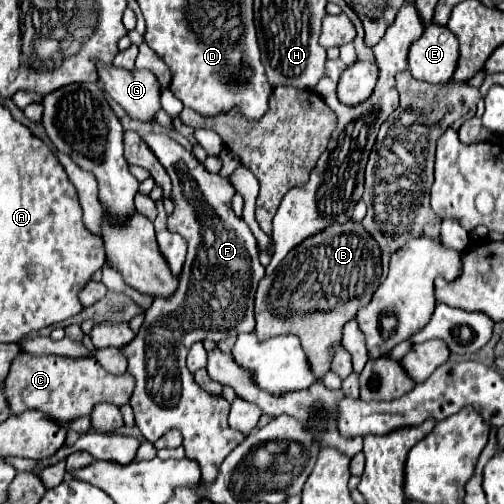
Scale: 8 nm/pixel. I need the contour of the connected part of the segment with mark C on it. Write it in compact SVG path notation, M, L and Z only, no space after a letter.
M20 344L20 352L16 354L4 382L4 394L8 398L12 414L20 414L26 408L40 410L54 422L70 424L80 416L92 414L92 406L96 406L96 402L110 402L116 406L128 404L134 386L136 382L128 372L122 376L114 376L106 372L94 356L80 358L68 358L58 354L34 356L28 354Z

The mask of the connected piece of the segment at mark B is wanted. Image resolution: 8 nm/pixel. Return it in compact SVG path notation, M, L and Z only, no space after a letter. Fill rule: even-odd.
M352 220L334 224L290 250L278 268L260 280L256 290L254 332L260 340L296 334L312 374L322 380L330 370L330 344L342 338L342 326L356 316L358 308L372 300L372 294L380 284L380 274L380 248L364 226Z

